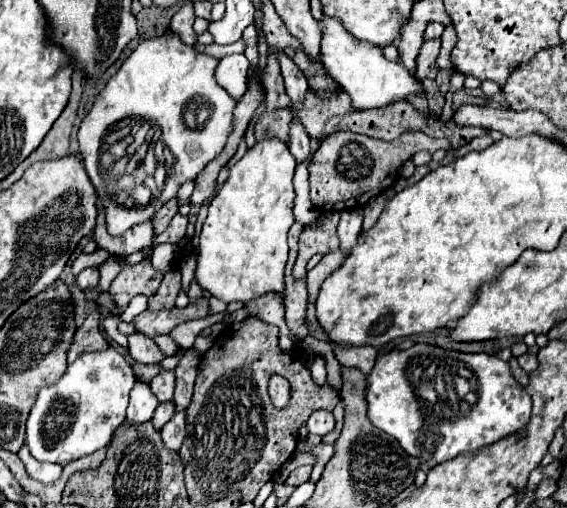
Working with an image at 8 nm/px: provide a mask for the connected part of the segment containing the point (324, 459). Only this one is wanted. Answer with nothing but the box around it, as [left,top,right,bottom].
[297,436,335,483]

